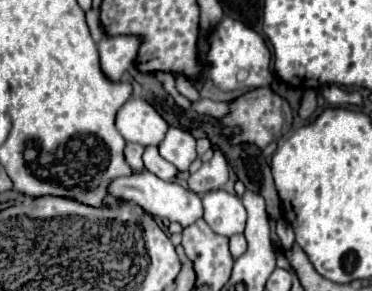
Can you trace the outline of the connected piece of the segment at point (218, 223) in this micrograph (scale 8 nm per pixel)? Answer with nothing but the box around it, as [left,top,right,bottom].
[202,189,246,237]

